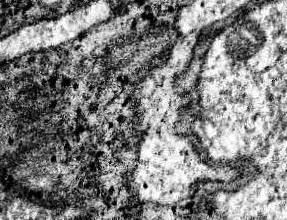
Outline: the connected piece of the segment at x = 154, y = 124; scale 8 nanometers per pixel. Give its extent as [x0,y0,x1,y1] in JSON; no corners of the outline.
[130,33,242,204]

